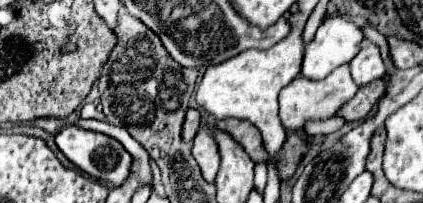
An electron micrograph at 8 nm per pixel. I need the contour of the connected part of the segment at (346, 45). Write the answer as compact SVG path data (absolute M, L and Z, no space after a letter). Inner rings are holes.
M329 17L319 25L315 39L305 47L301 75L311 81L325 79L339 65L349 63L361 49L363 33L341 17Z

